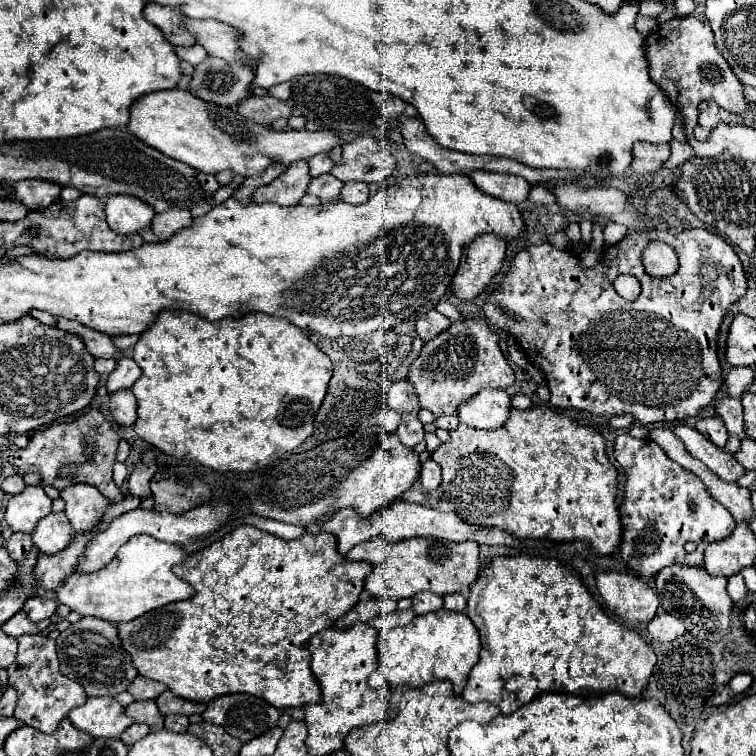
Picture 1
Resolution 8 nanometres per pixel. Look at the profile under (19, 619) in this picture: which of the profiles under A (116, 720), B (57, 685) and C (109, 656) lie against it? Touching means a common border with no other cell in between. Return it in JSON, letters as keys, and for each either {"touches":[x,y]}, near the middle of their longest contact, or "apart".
{"A":"apart","B":{"touches":[28,634]},"C":"apart"}

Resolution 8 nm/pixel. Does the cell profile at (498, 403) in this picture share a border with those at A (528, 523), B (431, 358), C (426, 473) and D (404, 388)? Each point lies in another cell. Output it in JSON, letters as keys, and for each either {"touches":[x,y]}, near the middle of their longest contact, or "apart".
{"A":{"touches":[488,429]},"B":{"touches":[477,393]},"C":"apart","D":"apart"}

